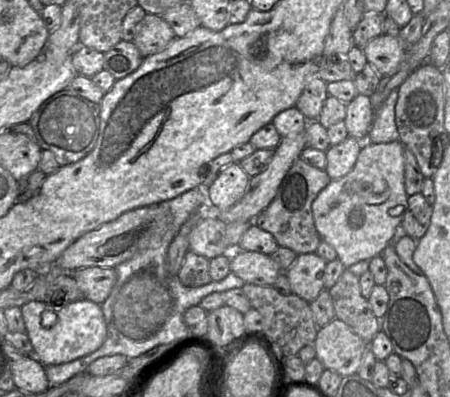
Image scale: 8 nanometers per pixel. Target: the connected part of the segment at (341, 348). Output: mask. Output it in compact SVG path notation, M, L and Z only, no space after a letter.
M335 318L318 329L314 347L316 359L326 370L346 377L358 373L363 353L369 344L351 327Z

